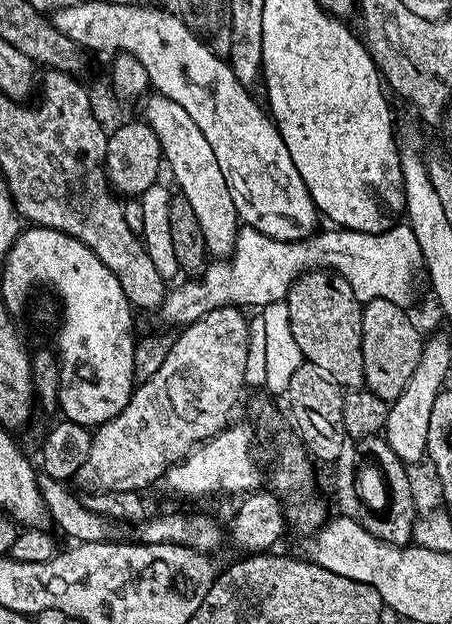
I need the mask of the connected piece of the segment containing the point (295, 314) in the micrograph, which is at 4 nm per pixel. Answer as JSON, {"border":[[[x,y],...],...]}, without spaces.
{"border":[[[309,271],[294,281],[286,302],[290,309],[290,333],[298,341],[301,356],[318,365],[337,387],[363,388],[362,304],[354,297],[350,281],[335,271]]]}

